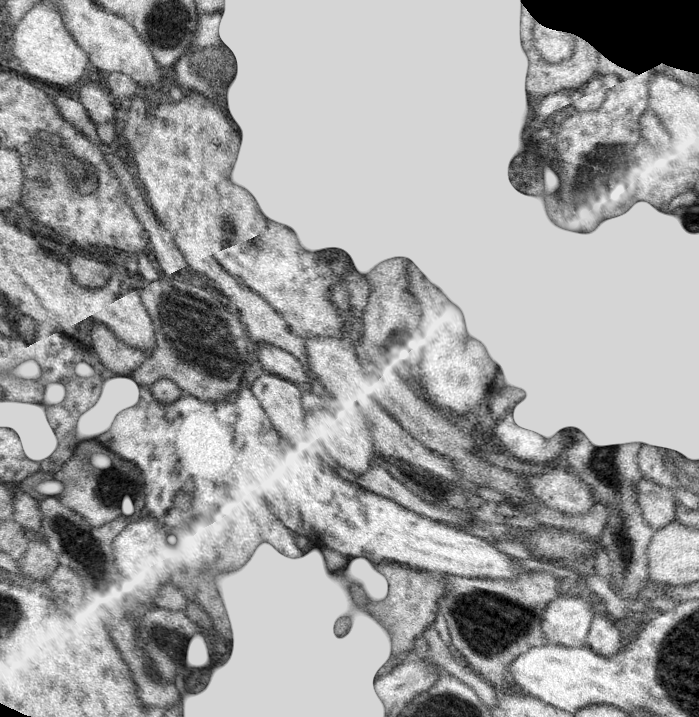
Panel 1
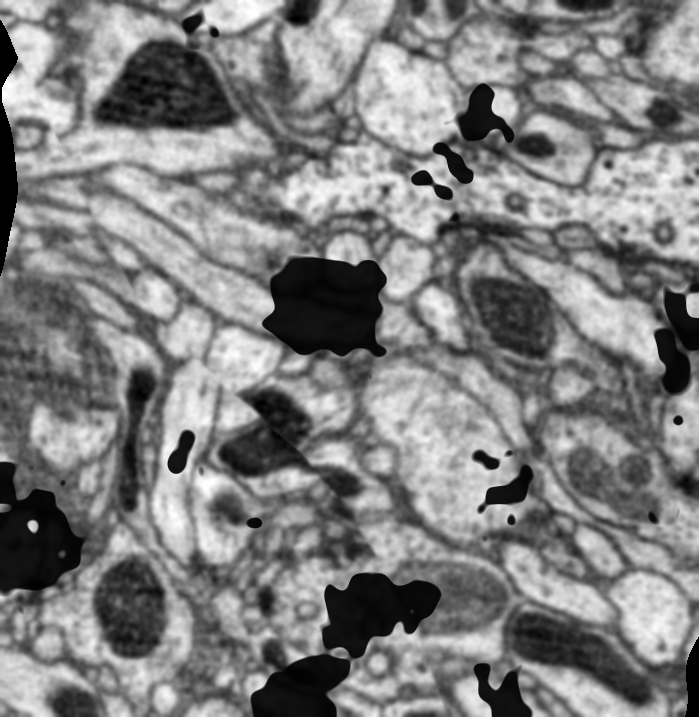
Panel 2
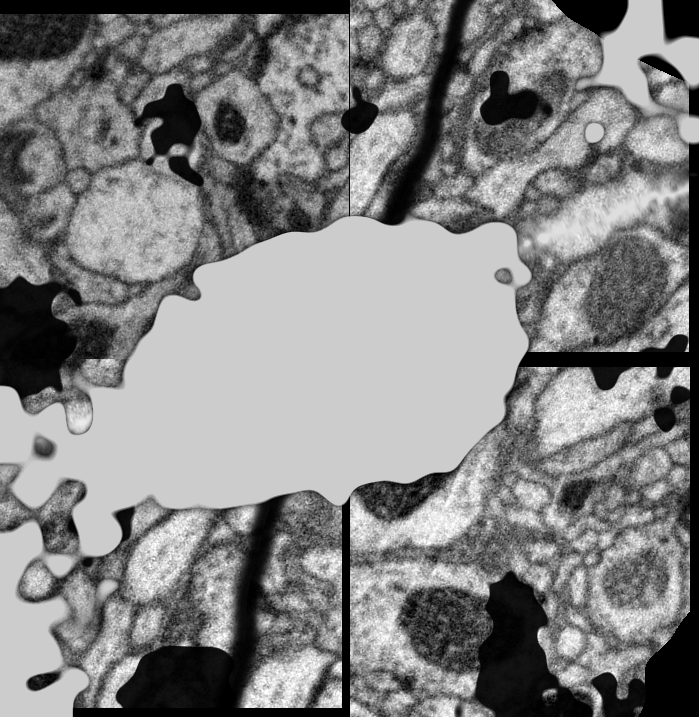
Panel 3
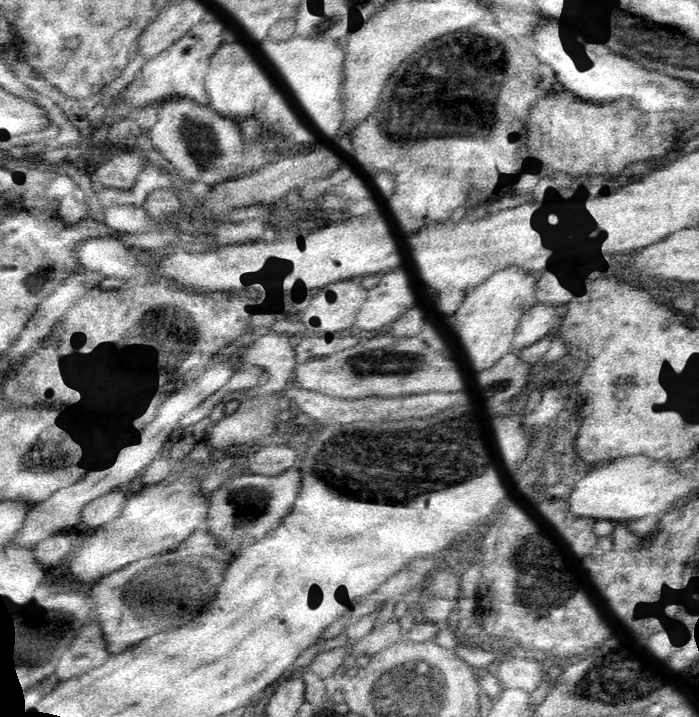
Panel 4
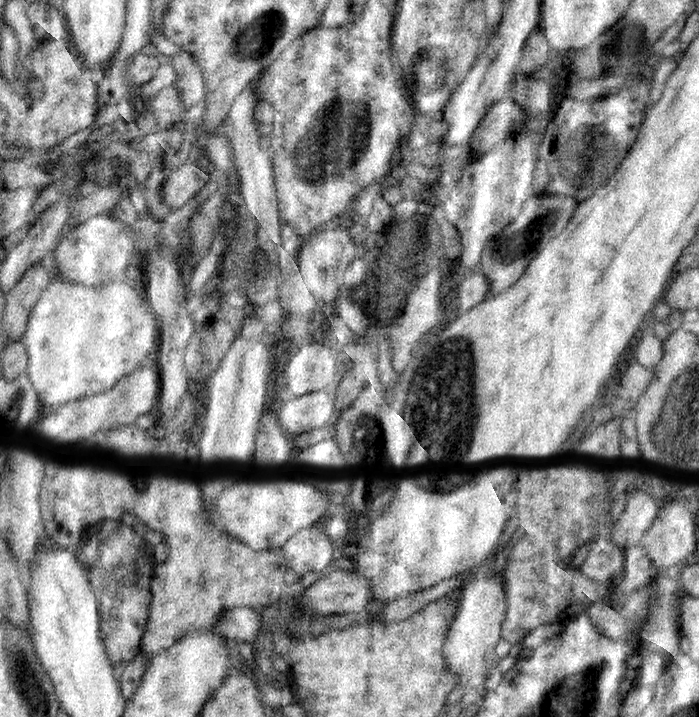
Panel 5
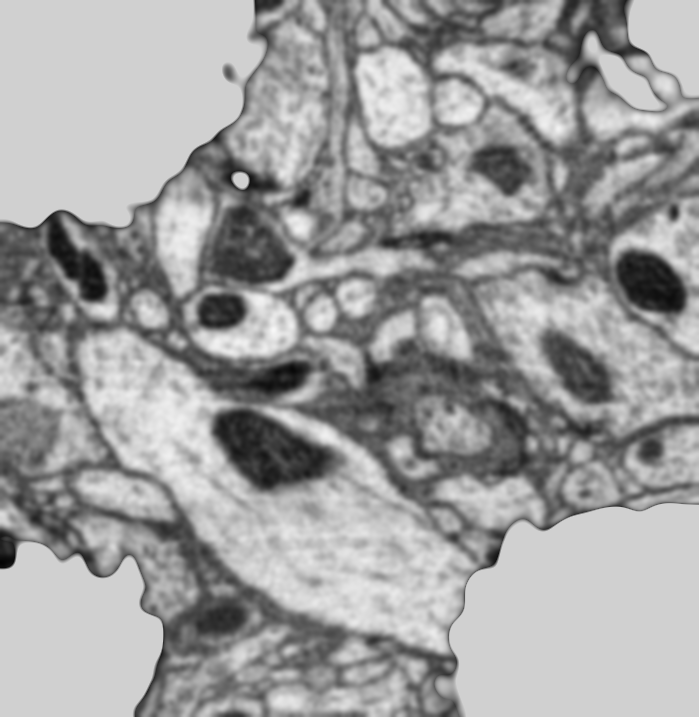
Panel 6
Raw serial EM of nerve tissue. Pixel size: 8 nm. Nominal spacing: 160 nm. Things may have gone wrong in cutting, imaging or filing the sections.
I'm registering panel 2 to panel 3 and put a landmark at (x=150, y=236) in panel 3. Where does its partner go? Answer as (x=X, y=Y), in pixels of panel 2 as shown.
(x=402, y=112)

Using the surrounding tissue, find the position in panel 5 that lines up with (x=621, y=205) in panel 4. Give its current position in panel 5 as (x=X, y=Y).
(x=193, y=621)

